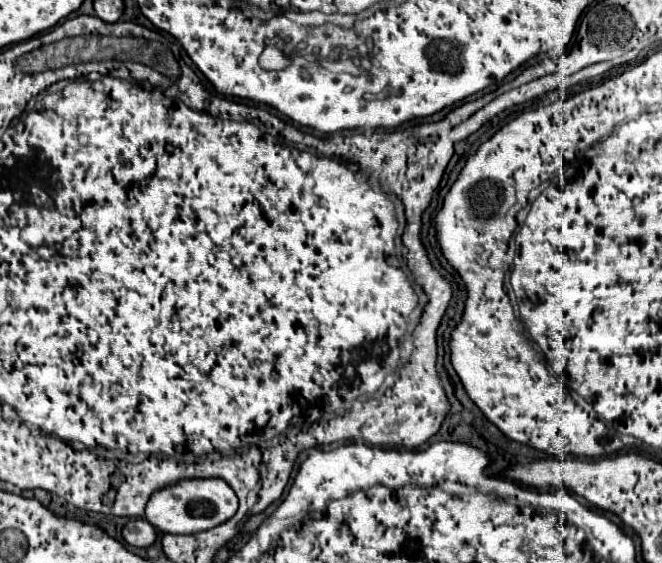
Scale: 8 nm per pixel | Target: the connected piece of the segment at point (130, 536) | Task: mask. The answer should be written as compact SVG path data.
M136 519L126 523L126 527L122 529L122 535L134 547L150 547L156 541L158 531L148 519Z

